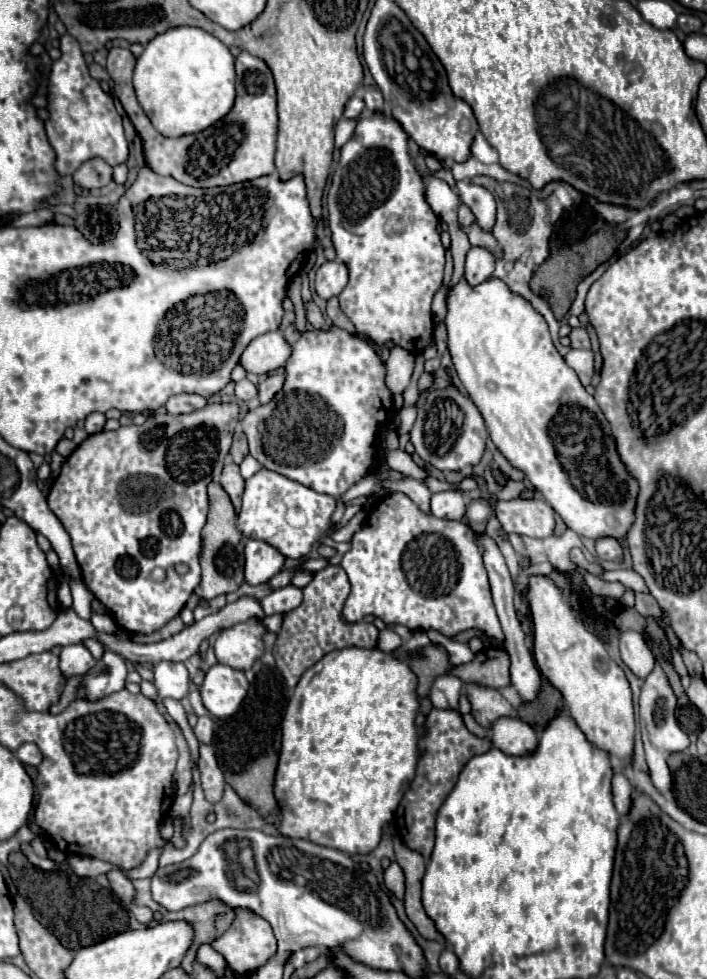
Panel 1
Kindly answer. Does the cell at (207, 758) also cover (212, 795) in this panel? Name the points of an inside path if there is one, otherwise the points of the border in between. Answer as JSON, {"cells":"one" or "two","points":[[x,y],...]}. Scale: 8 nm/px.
{"cells":"one","points":[[218,789]]}

